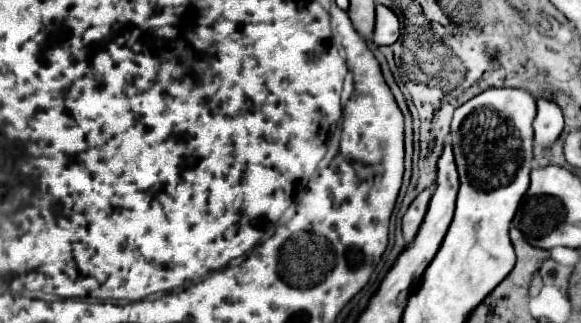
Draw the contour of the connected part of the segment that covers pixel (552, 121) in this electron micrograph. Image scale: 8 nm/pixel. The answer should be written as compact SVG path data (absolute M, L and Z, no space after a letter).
M538 97L536 103L538 103L538 115L534 119L534 133L536 133L534 139L540 145L548 147L562 133L562 127L564 127L562 111L558 105L554 105L554 101L546 101L544 97Z

